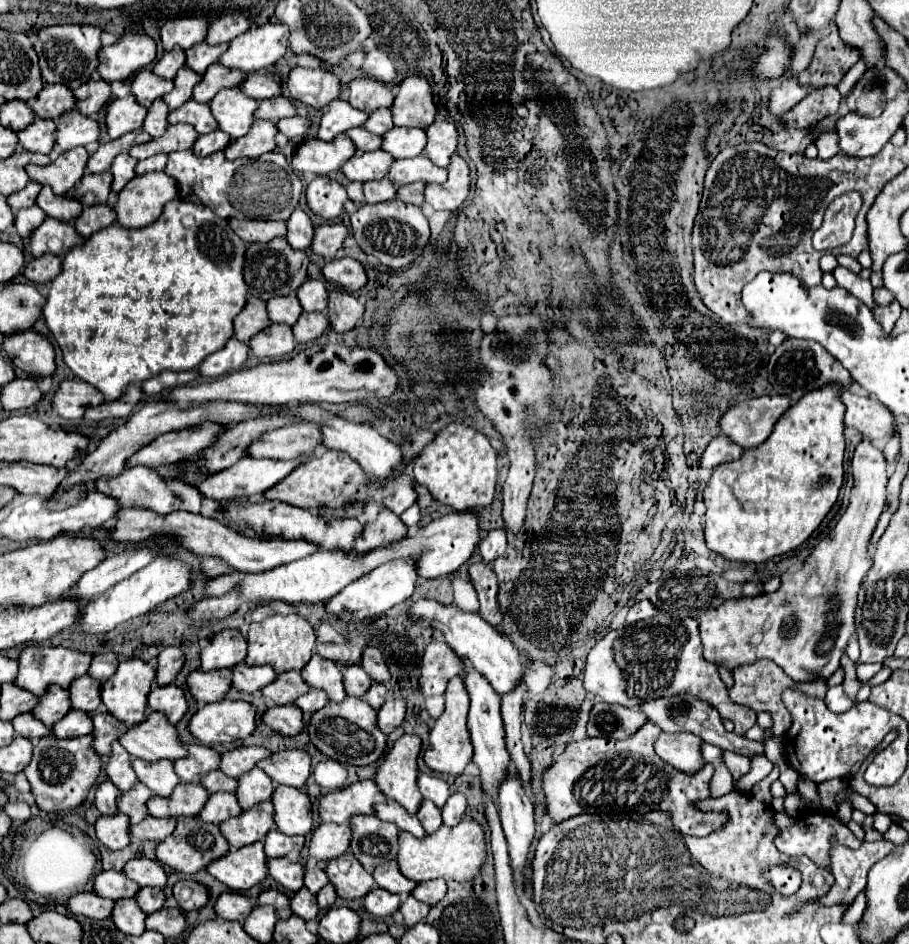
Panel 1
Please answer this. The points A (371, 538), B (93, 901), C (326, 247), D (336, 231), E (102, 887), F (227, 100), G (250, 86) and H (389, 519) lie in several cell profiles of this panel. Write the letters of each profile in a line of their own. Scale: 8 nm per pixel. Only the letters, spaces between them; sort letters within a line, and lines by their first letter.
A H
B
C D
E
F
G

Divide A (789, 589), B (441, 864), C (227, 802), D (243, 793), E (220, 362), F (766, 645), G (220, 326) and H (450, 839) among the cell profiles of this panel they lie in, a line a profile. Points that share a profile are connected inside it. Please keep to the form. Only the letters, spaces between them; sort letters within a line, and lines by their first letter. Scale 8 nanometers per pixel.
A F
B H
C
D
E
G

